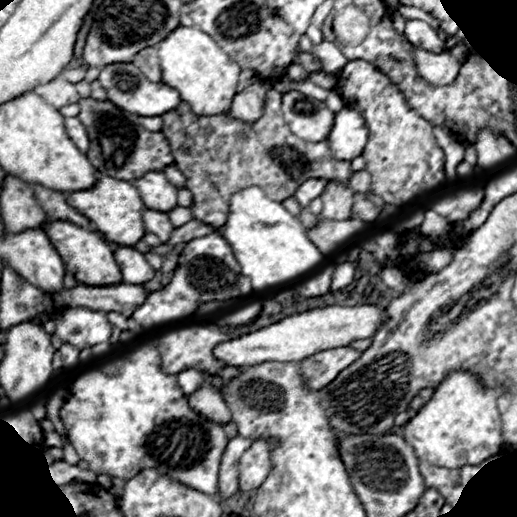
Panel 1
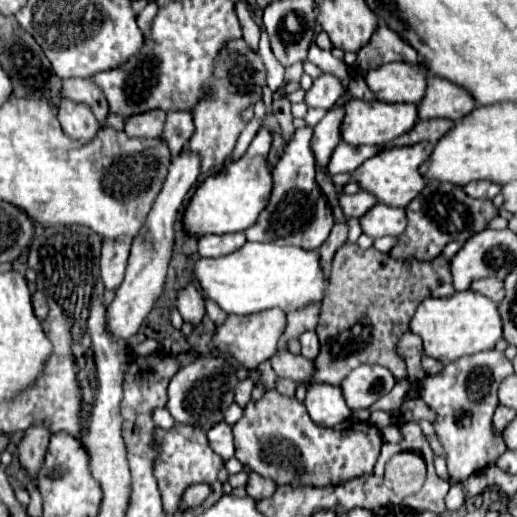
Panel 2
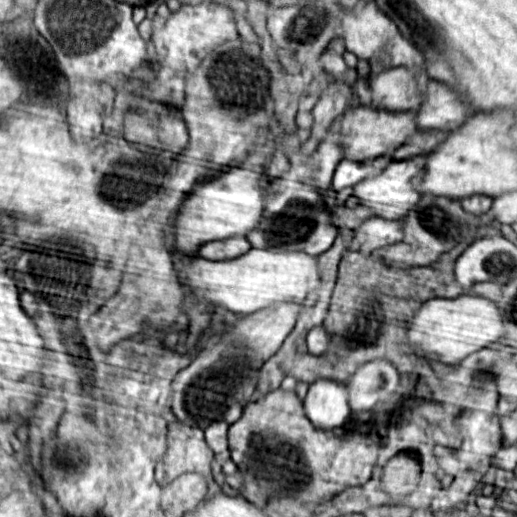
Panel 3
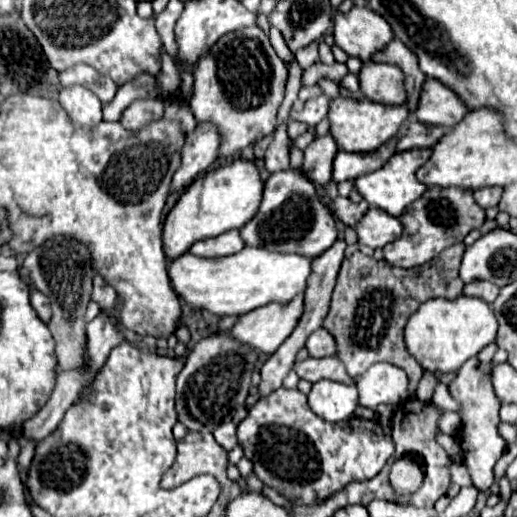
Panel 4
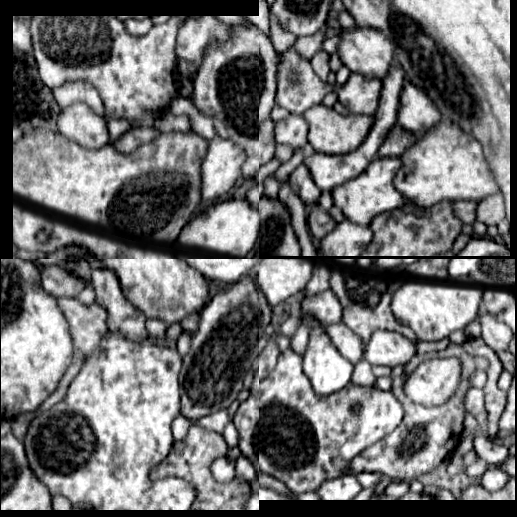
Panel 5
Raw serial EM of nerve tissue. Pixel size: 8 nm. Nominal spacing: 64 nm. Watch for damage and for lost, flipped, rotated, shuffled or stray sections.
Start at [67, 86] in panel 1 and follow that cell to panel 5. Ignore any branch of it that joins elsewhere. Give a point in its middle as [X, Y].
[492, 210]

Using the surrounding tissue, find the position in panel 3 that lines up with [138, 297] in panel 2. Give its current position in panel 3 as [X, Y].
[137, 299]

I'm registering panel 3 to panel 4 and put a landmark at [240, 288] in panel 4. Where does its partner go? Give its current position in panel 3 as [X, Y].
[250, 285]

